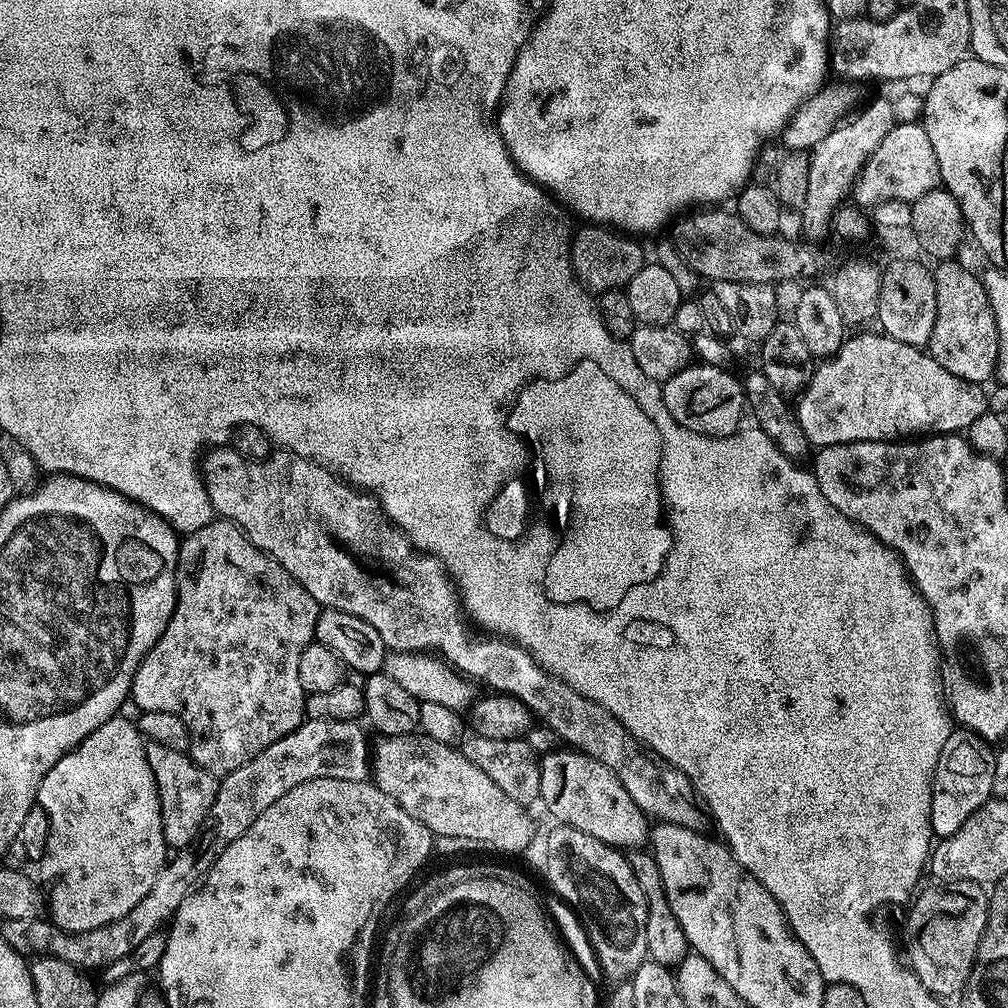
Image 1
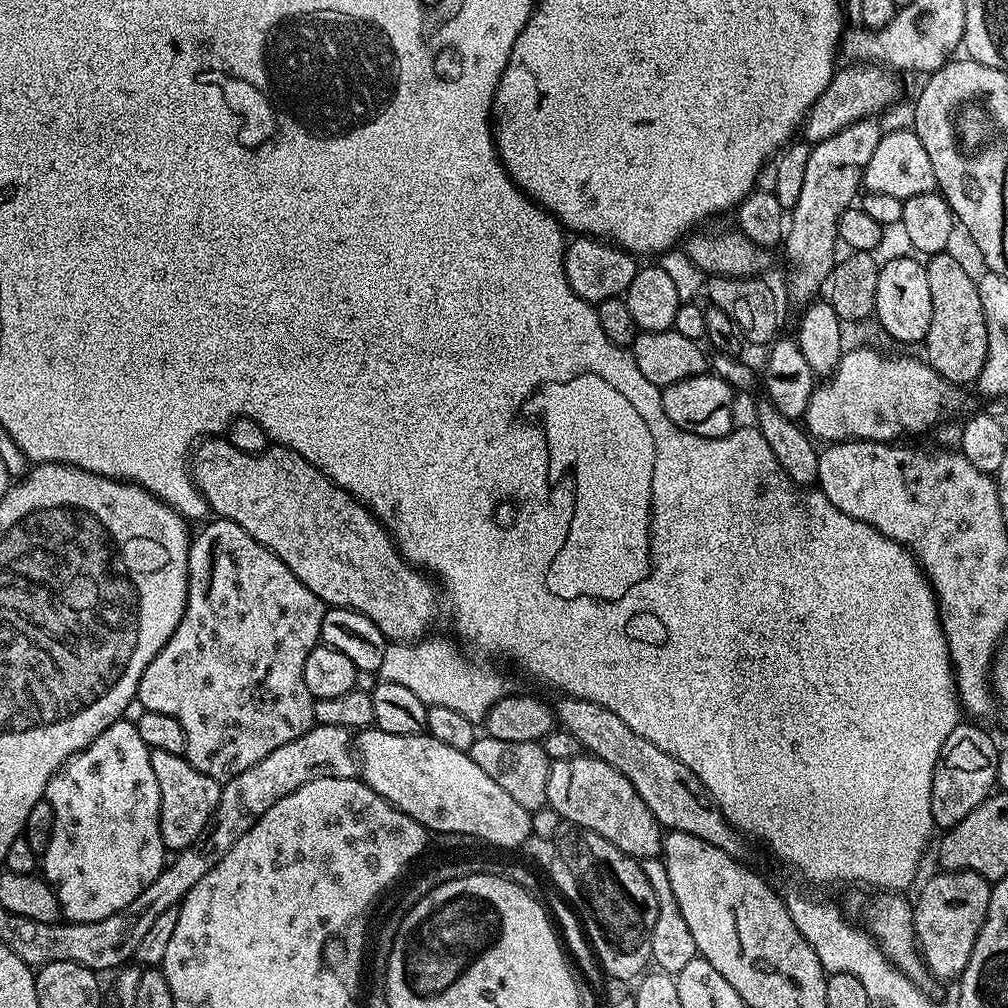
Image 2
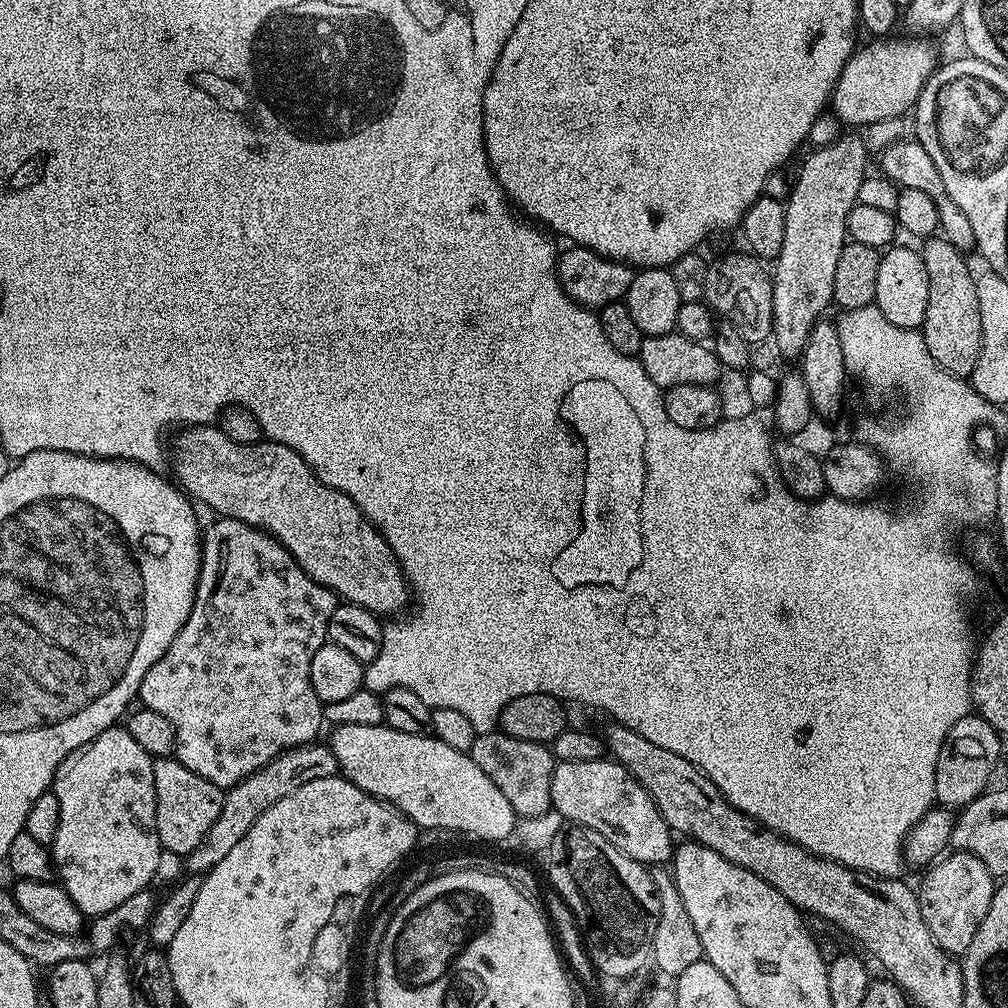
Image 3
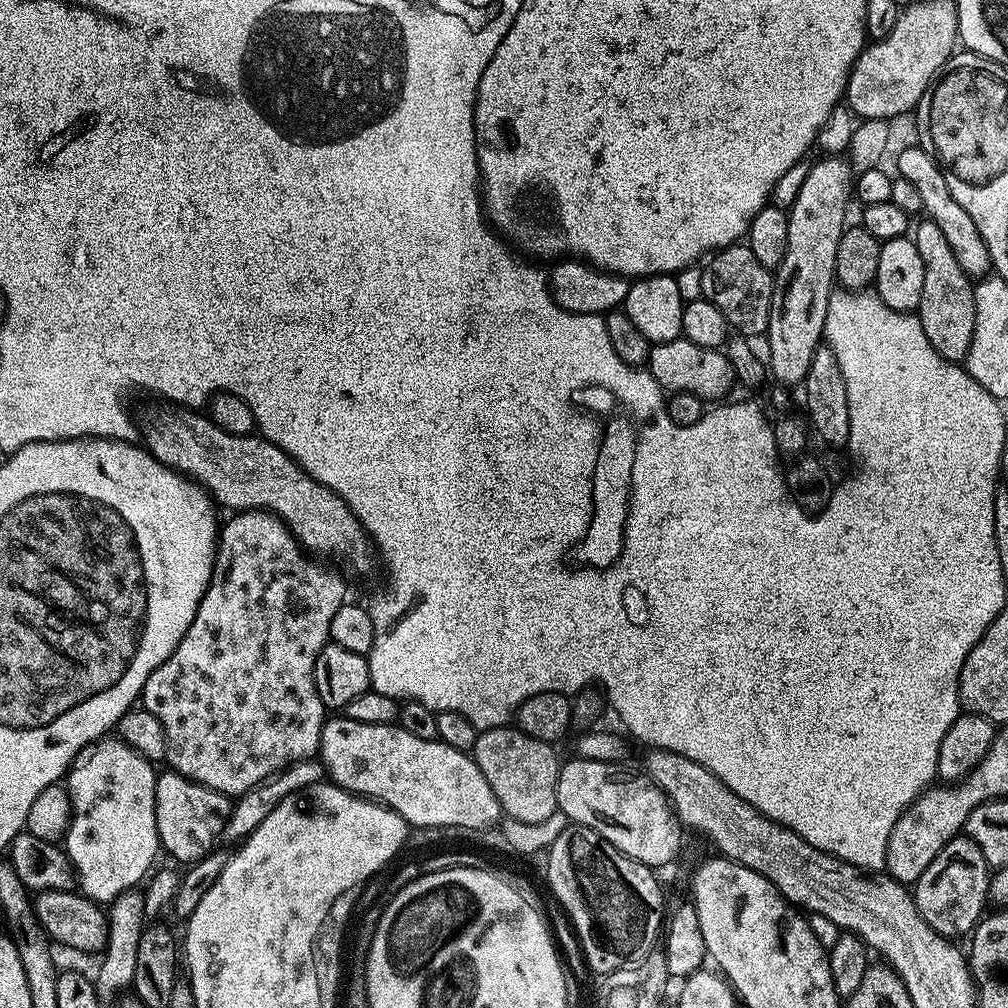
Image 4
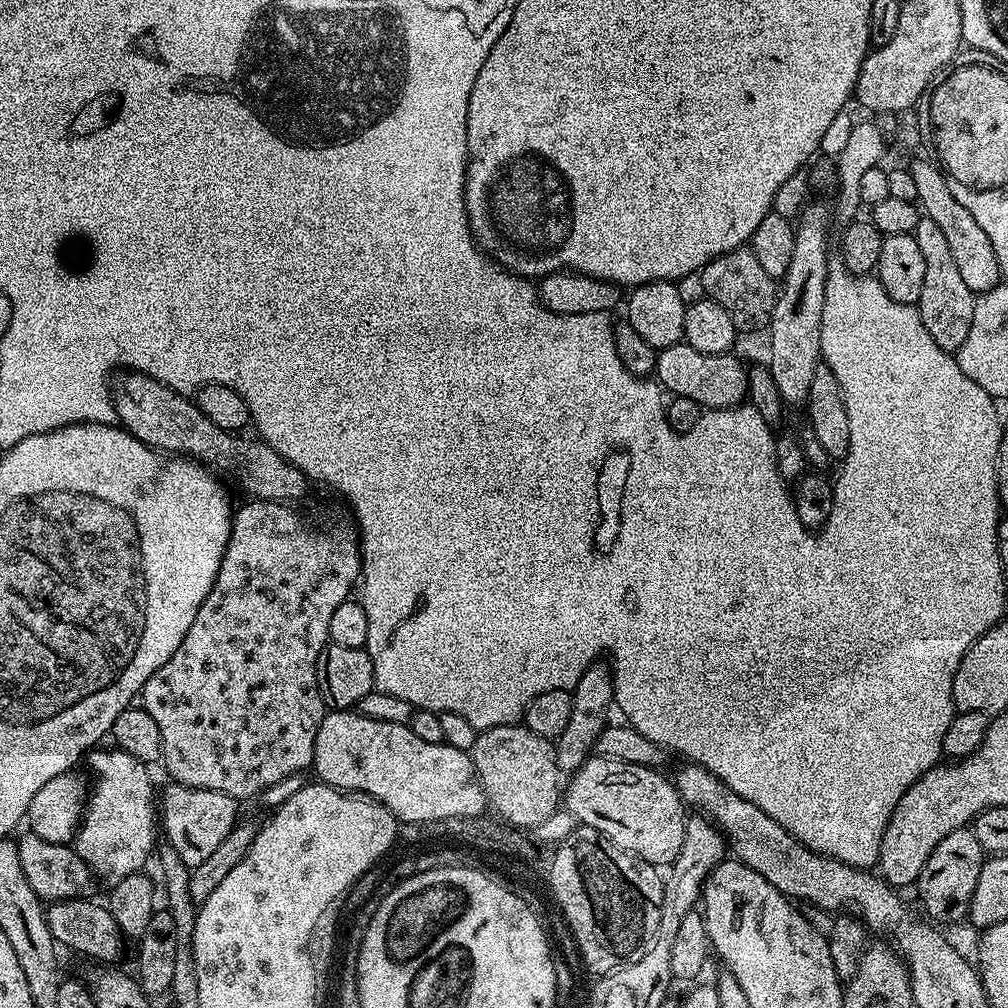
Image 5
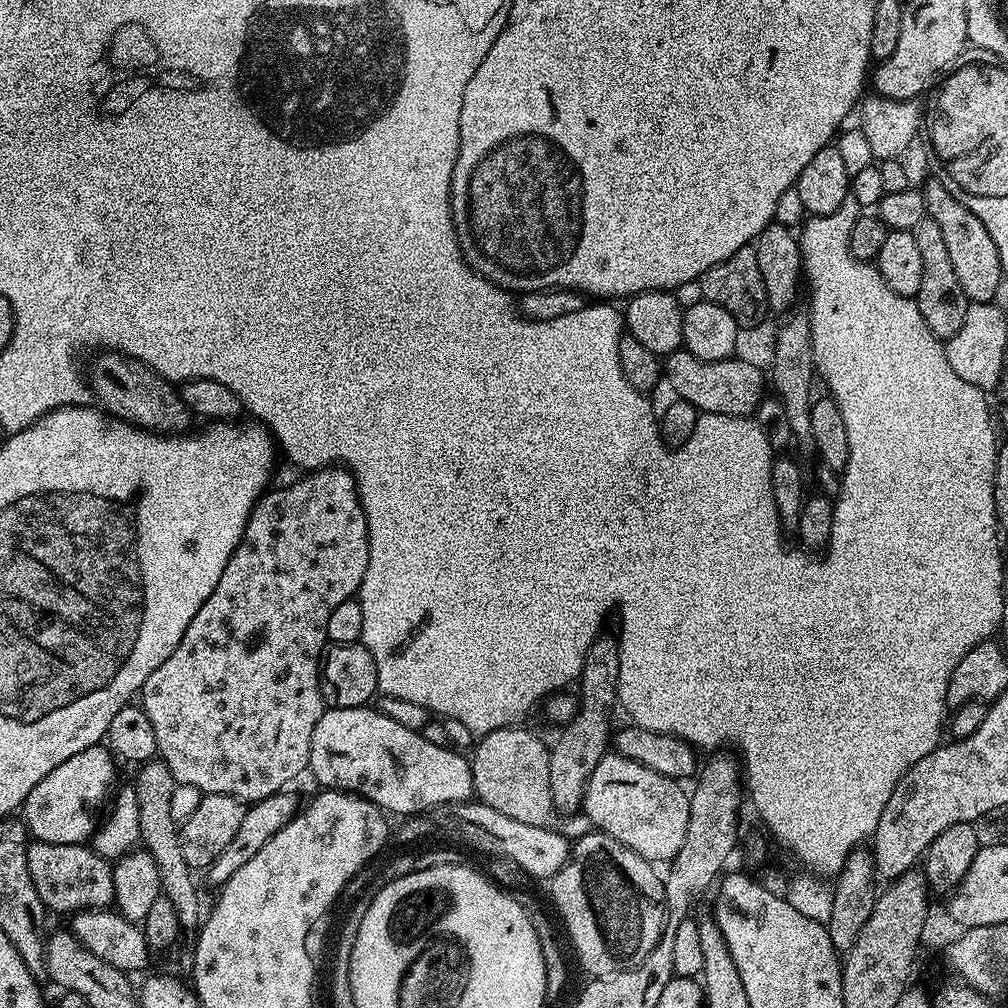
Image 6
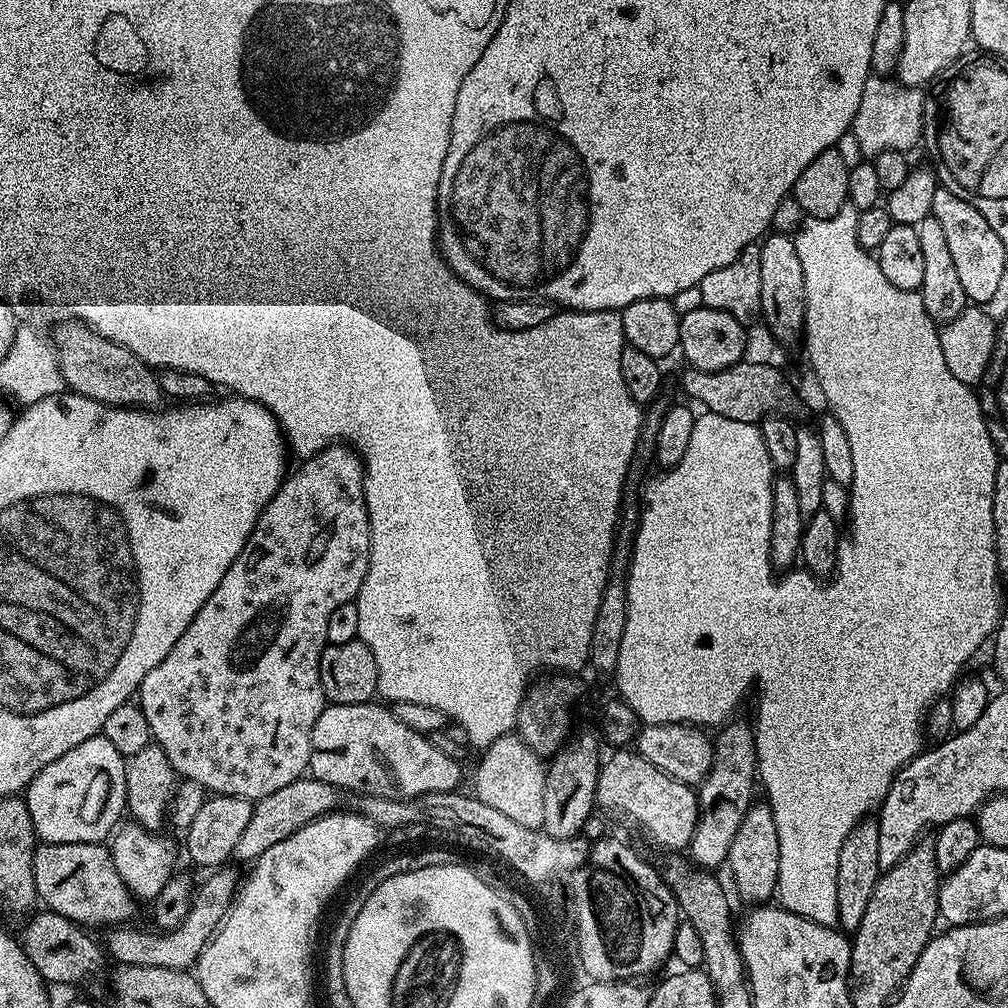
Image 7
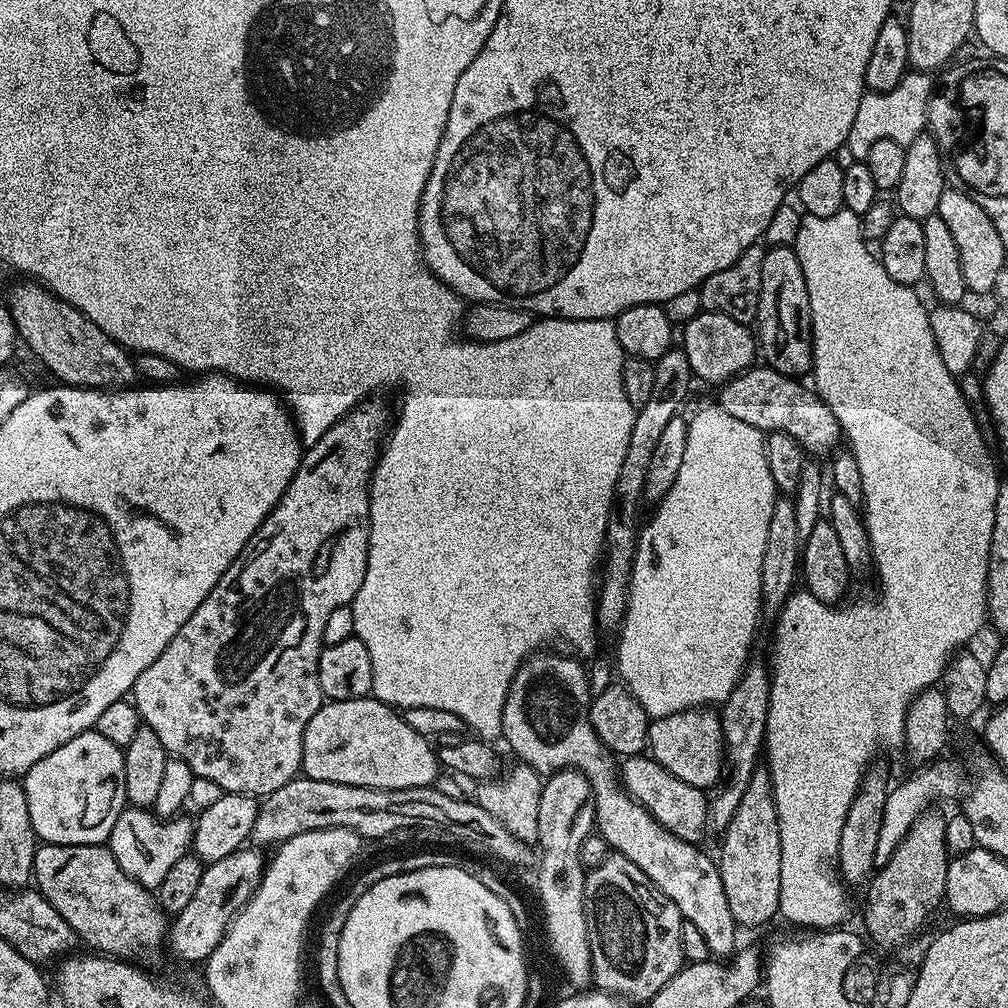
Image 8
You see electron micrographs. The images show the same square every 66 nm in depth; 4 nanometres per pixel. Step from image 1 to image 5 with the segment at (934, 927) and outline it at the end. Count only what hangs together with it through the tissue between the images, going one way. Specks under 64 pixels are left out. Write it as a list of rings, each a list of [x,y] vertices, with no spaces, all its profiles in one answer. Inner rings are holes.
[[[971,827],[959,828],[954,830],[954,834],[946,834],[946,838],[934,846],[934,854],[926,858],[926,866],[922,866],[920,879],[914,885],[915,891],[920,891],[920,900],[925,910],[933,916],[933,921],[963,921],[967,917],[968,906],[978,886],[978,874],[982,874],[985,859],[985,850]]]

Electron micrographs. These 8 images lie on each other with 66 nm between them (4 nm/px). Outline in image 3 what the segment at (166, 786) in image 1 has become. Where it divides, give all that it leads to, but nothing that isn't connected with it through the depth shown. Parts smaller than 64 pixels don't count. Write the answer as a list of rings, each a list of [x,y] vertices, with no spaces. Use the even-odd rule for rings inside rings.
[[[175,758],[153,759],[154,794],[156,795],[156,829],[161,849],[165,853],[177,852],[180,858],[206,838],[206,830],[218,822],[218,814],[222,814],[225,789],[214,786],[214,782],[206,782],[194,770],[186,770]]]

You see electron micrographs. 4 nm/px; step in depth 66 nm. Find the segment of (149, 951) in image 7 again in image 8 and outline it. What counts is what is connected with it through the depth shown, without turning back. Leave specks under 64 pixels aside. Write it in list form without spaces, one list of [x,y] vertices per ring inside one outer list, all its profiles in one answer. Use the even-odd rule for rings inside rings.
[[[245,846],[240,851],[205,867],[202,882],[198,882],[194,898],[190,898],[186,910],[175,913],[166,937],[167,943],[172,943],[172,952],[178,959],[199,965],[207,961],[218,942],[222,942],[222,938],[228,933],[229,924],[255,894],[256,887],[264,877],[266,856],[260,852],[263,851]]]

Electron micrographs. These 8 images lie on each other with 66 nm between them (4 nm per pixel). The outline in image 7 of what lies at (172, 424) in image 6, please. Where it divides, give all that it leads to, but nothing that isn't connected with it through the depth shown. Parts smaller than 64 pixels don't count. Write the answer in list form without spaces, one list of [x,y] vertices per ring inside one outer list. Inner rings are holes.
[[[65,319],[51,333],[54,345],[54,364],[65,385],[79,396],[94,402],[109,404],[115,408],[139,408],[152,410],[162,400],[162,393],[156,381],[156,372],[134,355],[126,346],[118,346],[102,334],[79,320]]]

